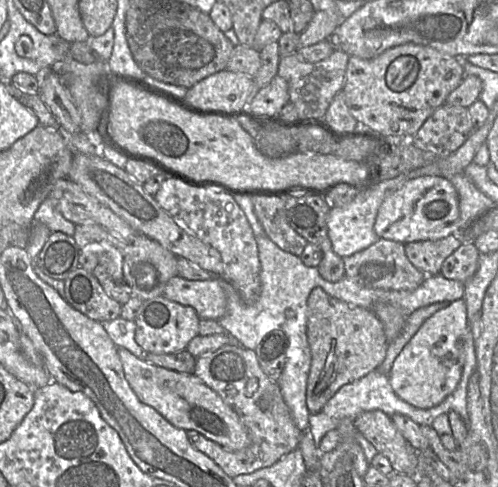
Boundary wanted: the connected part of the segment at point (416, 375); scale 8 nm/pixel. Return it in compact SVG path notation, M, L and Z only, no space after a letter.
M463 298L430 316L395 358L389 373L394 393L420 409L440 404L459 384L464 365L464 337L470 326Z

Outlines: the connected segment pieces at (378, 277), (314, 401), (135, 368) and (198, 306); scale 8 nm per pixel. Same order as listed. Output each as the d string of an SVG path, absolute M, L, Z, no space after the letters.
M379 239L368 248L343 258L345 276L362 287L382 290L413 290L420 286L426 275L407 258L405 244Z
M315 287L307 300L307 338L311 365L306 405L311 414L319 412L343 386L376 370L386 357L388 340L372 310L348 304Z
M117 348L117 351L125 378L139 400L154 408L173 426L195 430L231 452L240 451L250 445L247 429L237 413L196 375L154 365L136 357L125 348Z
M172 277L166 284L165 298L195 309L200 319L219 320L227 310L227 298L220 277L210 280L187 280Z

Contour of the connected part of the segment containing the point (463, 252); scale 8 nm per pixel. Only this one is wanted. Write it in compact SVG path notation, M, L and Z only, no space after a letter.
M462 243L443 262L440 275L466 283L477 271L480 252L473 243Z

